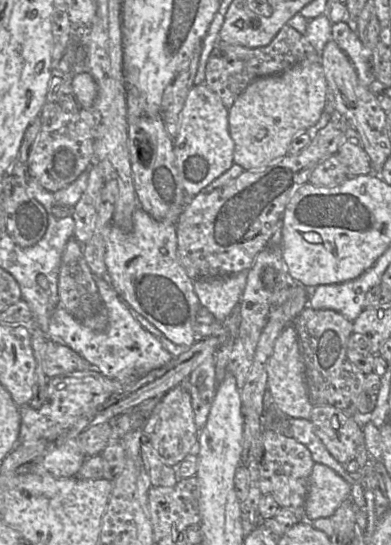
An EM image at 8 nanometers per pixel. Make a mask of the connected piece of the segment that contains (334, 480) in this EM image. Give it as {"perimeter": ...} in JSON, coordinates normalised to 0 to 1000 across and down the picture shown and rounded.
{"perimeter":[[[806,850],[793,872],[777,952],[844,950],[877,919],[895,916],[900,892],[834,853]]]}

